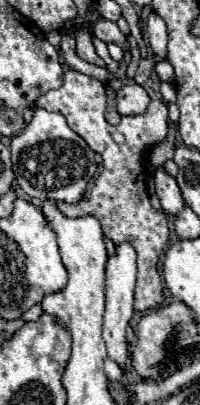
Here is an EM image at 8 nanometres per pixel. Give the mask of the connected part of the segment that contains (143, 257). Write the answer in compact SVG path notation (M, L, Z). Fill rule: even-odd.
M68 70L64 74L64 84L56 90L50 90L42 94L36 102L36 108L44 108L50 112L60 112L66 116L68 126L80 134L86 144L98 152L106 166L96 178L94 188L88 192L88 198L66 204L56 202L58 210L66 218L80 218L80 216L94 216L106 238L110 238L114 244L130 242L138 254L138 274L136 274L136 288L134 288L134 310L146 312L150 308L158 308L166 296L162 278L158 274L158 260L168 246L170 228L168 218L162 212L156 212L148 198L148 186L146 186L146 154L152 150L152 146L160 144L168 134L168 110L166 104L158 98L154 98L144 114L122 118L118 126L112 126L104 118L106 110L106 88L100 80L90 78L82 72Z

